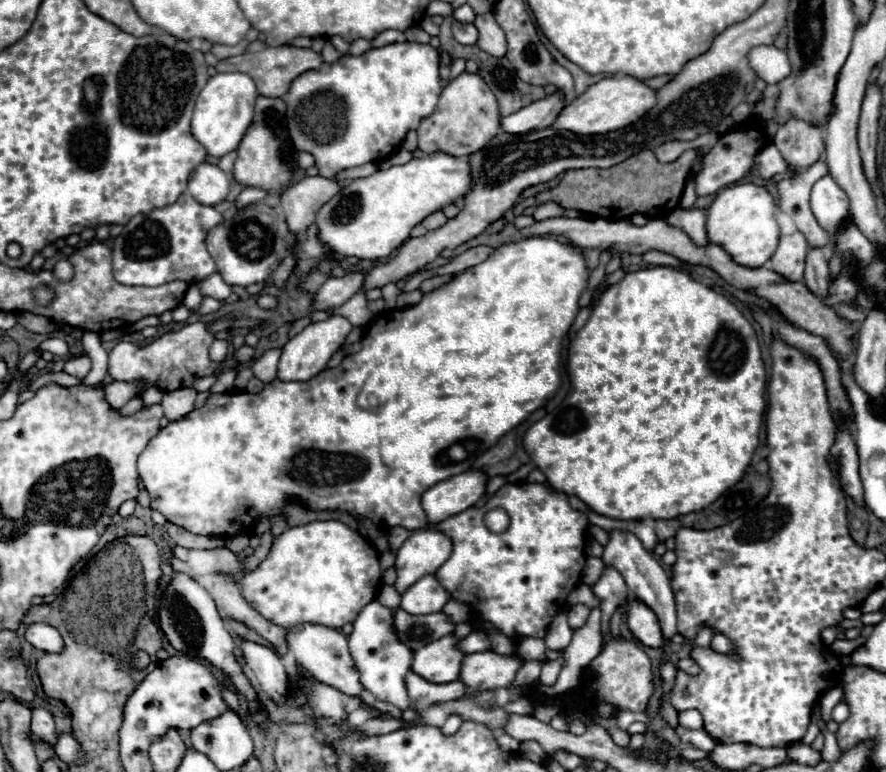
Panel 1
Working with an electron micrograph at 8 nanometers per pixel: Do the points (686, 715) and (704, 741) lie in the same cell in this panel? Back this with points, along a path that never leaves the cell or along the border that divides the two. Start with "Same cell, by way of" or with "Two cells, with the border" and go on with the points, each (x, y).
Two cells, with the border (678, 725), (684, 726), (685, 728), (691, 730), (703, 729)

